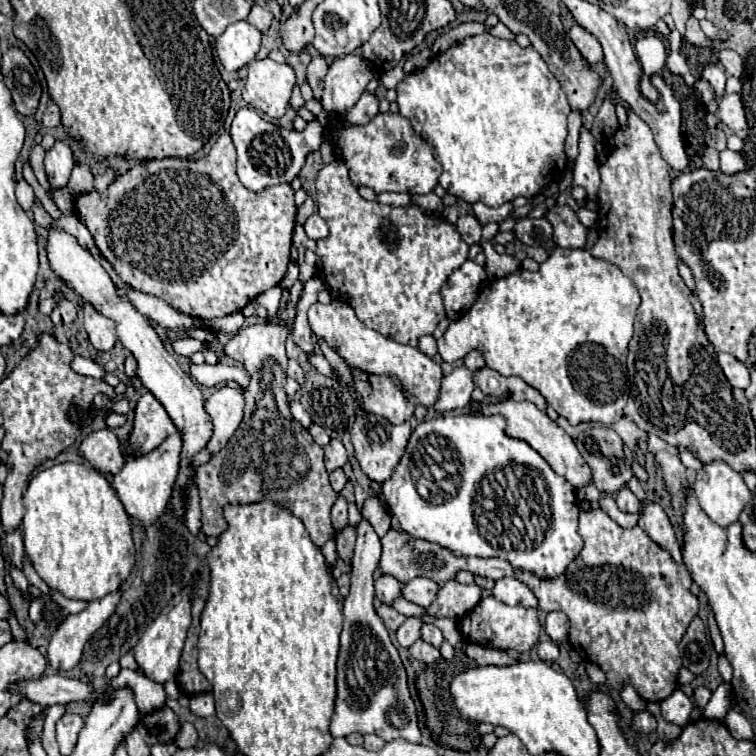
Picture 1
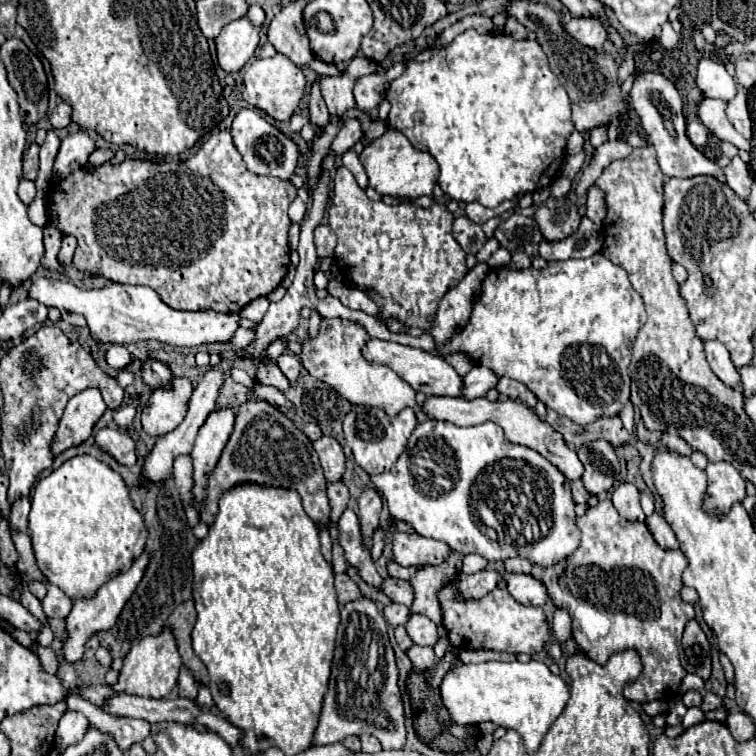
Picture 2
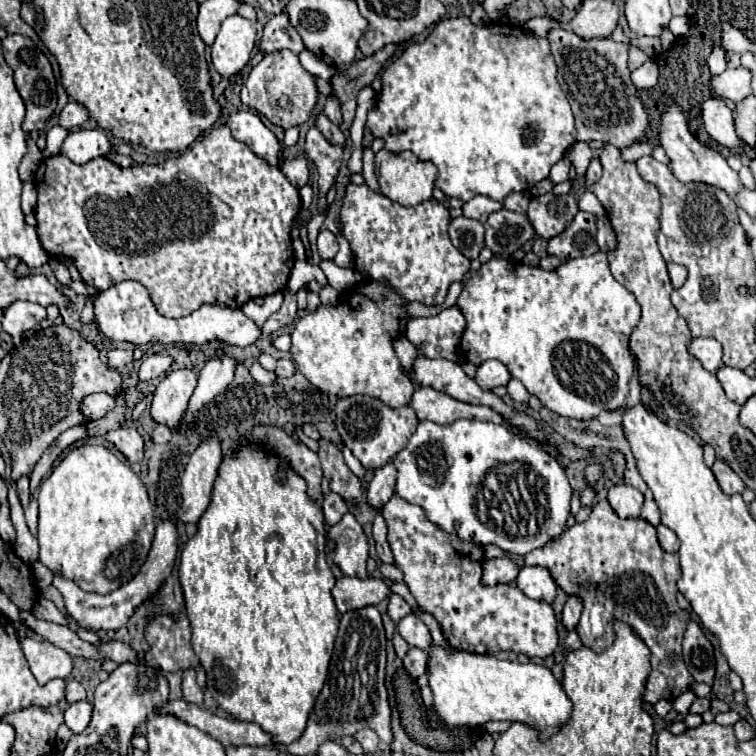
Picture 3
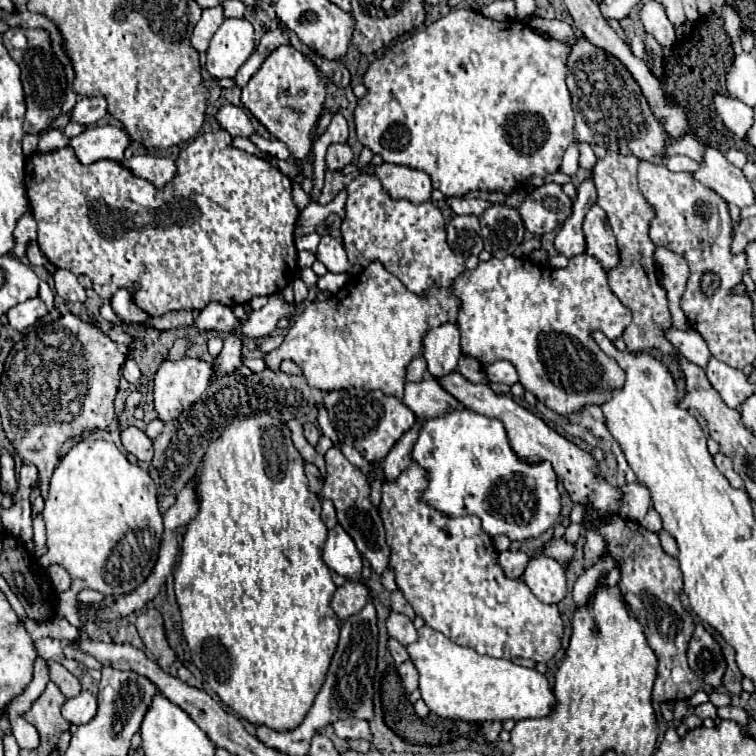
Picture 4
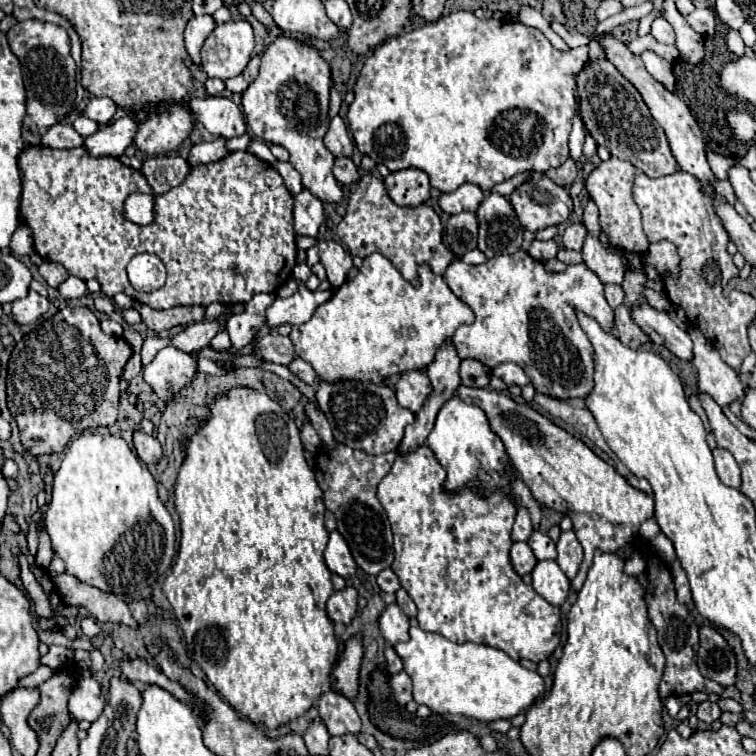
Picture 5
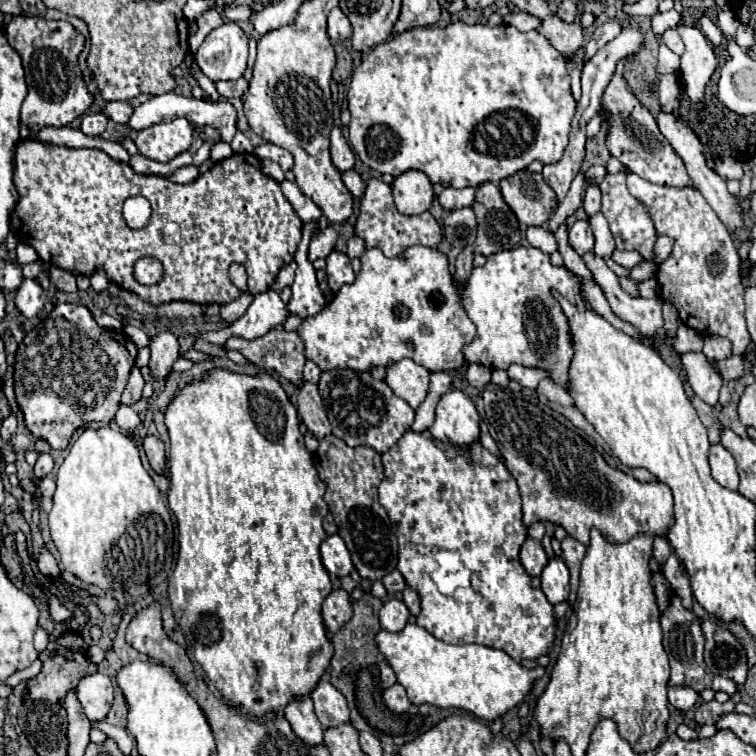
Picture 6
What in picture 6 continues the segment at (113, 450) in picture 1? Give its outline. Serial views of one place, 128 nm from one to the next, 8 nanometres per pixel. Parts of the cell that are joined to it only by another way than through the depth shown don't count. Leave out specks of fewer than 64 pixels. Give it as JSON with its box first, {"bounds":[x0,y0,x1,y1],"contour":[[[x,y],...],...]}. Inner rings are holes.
{"bounds":[144,436,166,474],"contour":[[[146,436],[144,438],[144,452],[146,452],[146,458],[152,466],[152,470],[156,474],[162,474],[164,466],[166,466],[166,456],[164,456],[164,444],[158,436]]]}

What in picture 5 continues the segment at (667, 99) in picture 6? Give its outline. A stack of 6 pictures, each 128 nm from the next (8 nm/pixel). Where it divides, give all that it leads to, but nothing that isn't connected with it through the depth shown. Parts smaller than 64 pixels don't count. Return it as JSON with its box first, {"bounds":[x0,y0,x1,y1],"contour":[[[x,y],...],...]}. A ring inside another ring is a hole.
{"bounds":[642,50,674,90],"contour":[[[646,50],[642,52],[642,60],[646,64],[646,70],[658,80],[662,82],[668,90],[674,90],[674,76],[672,76],[672,64],[666,62],[664,58],[660,58],[656,52]]]}

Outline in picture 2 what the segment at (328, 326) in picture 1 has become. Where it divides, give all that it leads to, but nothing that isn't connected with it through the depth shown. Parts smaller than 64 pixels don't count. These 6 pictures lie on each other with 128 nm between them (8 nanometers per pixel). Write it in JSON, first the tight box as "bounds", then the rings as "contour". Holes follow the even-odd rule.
{"bounds":[362,338,462,396],"contour":[[[370,338],[366,342],[366,346],[362,348],[362,356],[372,364],[390,366],[402,380],[406,380],[414,388],[414,392],[424,392],[426,396],[460,396],[462,378],[442,356],[424,352],[420,348],[378,340],[378,338]]]}

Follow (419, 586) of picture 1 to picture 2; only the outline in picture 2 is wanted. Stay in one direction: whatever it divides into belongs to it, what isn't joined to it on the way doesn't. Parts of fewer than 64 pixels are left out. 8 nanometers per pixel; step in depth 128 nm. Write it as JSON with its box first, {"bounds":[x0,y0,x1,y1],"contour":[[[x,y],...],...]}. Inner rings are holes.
{"bounds":[382,578,414,606],"contour":[[[386,578],[382,584],[382,592],[386,592],[394,602],[404,604],[404,606],[412,606],[414,602],[414,592],[412,592],[412,584],[406,580],[396,580],[396,578]]]}

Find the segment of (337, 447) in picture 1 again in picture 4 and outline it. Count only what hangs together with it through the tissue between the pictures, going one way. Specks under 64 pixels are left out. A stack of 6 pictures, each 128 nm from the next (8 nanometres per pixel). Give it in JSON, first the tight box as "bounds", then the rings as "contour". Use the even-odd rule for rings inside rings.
{"bounds":[320,448,390,574],"contour":[[[330,448],[324,454],[324,458],[326,458],[326,480],[324,480],[320,498],[328,498],[334,502],[336,512],[338,512],[338,522],[354,538],[360,554],[368,558],[372,570],[376,574],[382,574],[388,566],[390,550],[386,544],[386,532],[384,532],[382,518],[378,516],[378,510],[370,504],[370,480],[372,478],[366,478],[358,468],[354,468],[338,448]]]}

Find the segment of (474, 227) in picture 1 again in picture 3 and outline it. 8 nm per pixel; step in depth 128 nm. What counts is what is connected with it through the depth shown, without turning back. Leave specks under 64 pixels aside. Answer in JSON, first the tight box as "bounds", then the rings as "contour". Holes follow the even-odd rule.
{"bounds":[450,216,484,258],"contour":[[[458,216],[450,222],[450,240],[466,258],[478,258],[484,248],[484,226],[466,216]]]}

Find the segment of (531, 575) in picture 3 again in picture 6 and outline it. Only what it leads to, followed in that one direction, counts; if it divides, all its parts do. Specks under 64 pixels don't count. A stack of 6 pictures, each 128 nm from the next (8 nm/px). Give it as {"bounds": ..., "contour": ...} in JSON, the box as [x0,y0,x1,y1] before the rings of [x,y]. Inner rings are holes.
{"bounds":[540,558,570,604],"contour":[[[552,558],[544,566],[544,572],[540,574],[540,588],[550,604],[560,604],[568,600],[568,592],[570,592],[568,580],[570,580],[568,568],[560,558]]]}

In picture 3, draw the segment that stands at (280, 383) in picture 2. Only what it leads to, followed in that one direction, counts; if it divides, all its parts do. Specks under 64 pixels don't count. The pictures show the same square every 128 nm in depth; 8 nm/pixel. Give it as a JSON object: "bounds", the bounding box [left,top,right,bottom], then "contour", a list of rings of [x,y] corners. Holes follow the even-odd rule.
{"bounds":[250,362,276,384],"contour":[[[254,362],[254,364],[250,366],[250,374],[252,374],[252,378],[254,378],[258,384],[272,384],[272,382],[276,382],[276,374],[270,372],[270,370],[264,370],[258,362]]]}

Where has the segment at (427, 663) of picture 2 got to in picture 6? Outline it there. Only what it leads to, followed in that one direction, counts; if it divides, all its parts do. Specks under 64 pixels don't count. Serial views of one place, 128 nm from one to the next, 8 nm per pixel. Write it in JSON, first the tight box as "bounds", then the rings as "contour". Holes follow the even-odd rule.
{"bounds":[382,684,410,714],"contour":[[[392,684],[392,688],[386,688],[384,690],[384,694],[382,694],[382,698],[384,698],[384,702],[386,702],[386,706],[392,710],[392,712],[396,712],[396,714],[402,714],[402,712],[406,712],[408,708],[410,708],[410,700],[408,700],[408,696],[406,696],[406,690],[404,690],[404,686],[402,684]]]}

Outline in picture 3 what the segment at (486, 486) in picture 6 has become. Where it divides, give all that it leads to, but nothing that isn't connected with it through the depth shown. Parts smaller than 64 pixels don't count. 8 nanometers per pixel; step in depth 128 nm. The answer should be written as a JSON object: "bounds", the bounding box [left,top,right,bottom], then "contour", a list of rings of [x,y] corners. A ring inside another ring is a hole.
{"bounds":[382,496,558,658],"contour":[[[392,496],[392,500],[384,504],[382,516],[388,526],[388,544],[396,566],[404,572],[410,594],[438,620],[452,648],[476,654],[512,650],[530,658],[546,658],[556,650],[558,622],[550,604],[528,598],[516,584],[482,586],[482,546],[460,542],[456,534],[440,530],[426,520],[420,506],[408,504],[400,496]]]}

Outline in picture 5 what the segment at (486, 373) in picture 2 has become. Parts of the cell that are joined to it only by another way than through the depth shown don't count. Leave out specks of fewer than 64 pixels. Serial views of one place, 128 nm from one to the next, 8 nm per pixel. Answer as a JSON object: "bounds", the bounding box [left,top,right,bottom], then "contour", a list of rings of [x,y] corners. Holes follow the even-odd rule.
{"bounds":[492,362,530,386],"contour":[[[514,362],[498,364],[498,366],[492,370],[492,374],[498,376],[500,380],[504,380],[508,386],[510,386],[510,384],[518,384],[518,386],[530,384],[530,380],[528,380],[528,376],[524,374],[524,370],[522,370],[518,364],[514,364]]]}

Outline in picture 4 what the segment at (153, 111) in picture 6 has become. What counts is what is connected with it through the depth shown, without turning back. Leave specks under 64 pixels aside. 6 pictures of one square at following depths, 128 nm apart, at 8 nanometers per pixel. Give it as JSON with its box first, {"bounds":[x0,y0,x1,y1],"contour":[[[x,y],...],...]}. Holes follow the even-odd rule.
{"bounds":[70,104,254,164],"contour":[[[226,104],[220,108],[216,120],[220,122],[220,126],[224,130],[230,132],[232,138],[236,136],[242,136],[242,138],[250,138],[254,134],[254,126],[252,126],[252,120],[250,116],[246,114],[244,108],[238,108],[238,106],[232,106],[232,104]],[[90,126],[80,136],[70,138],[70,148],[82,164],[92,164],[96,160],[124,160],[124,150],[128,146],[126,130],[114,126]]]}

